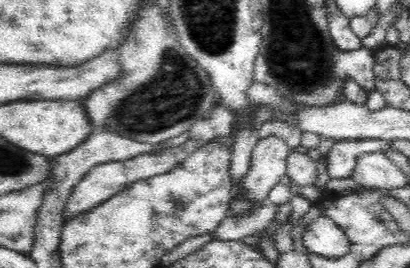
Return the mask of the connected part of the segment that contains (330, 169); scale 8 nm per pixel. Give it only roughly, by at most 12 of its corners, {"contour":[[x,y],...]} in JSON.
{"contour":[[380,139],[337,141],[326,156],[330,178],[352,176],[360,154],[390,148]]}

